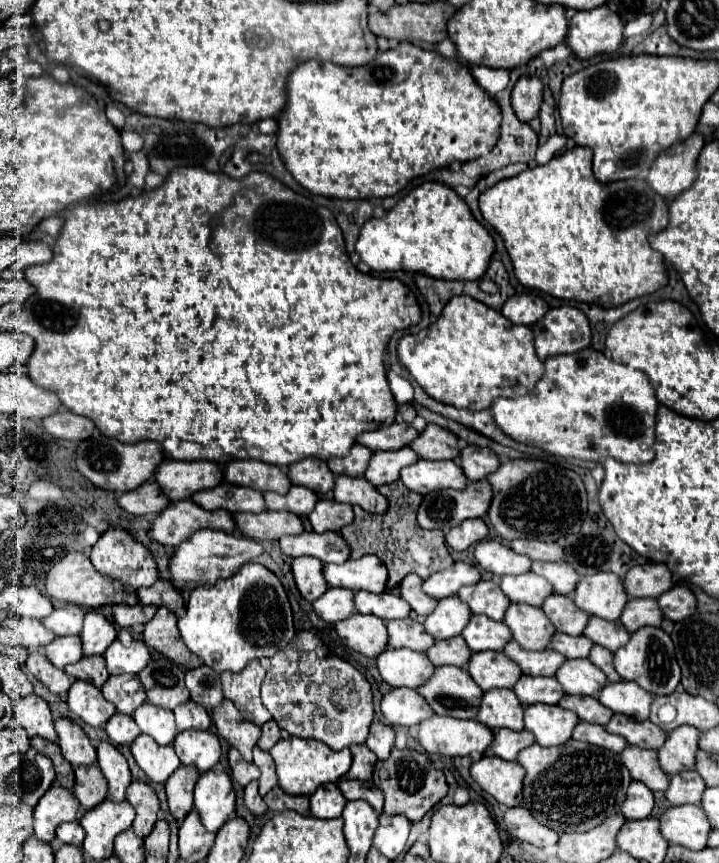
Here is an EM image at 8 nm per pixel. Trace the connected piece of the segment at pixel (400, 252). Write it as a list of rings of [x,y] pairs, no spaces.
[[[439,182],[415,186],[383,218],[367,220],[355,242],[355,252],[375,272],[407,270],[443,280],[479,280],[493,250],[491,234],[473,218],[463,198]]]

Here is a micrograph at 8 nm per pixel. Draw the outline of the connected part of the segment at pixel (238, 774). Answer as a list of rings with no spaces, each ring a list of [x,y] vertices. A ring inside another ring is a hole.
[[[233,748],[229,750],[229,768],[231,768],[231,778],[241,786],[247,786],[249,782],[259,778],[259,768],[253,762],[245,762],[241,754]]]

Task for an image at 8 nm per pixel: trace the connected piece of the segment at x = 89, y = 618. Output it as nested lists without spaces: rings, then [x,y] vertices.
[[[89,610],[85,614],[81,642],[83,642],[83,656],[99,656],[103,654],[109,644],[117,638],[117,630],[113,622],[109,622],[103,614]]]

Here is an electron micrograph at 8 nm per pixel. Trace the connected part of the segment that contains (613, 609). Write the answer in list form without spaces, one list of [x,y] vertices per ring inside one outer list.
[[[611,572],[583,576],[571,598],[575,606],[589,616],[599,616],[605,620],[619,620],[621,610],[627,602],[621,578]]]

